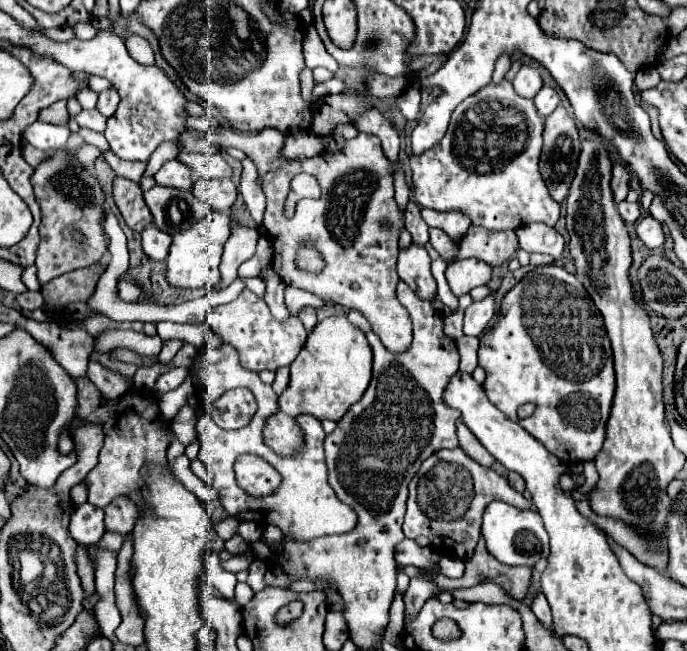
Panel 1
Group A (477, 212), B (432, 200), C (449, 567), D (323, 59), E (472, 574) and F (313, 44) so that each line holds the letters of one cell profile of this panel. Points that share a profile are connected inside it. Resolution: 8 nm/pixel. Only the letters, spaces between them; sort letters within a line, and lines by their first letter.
A B
C
D F
E

